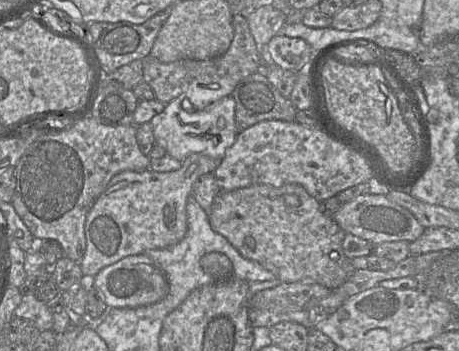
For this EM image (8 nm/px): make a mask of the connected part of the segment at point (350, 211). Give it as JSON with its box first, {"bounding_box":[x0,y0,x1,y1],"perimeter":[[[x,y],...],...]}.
{"bounding_box":[333,195,425,245],"perimeter":[[[360,195],[344,203],[333,219],[343,231],[368,240],[373,245],[389,241],[412,242],[425,230],[411,212],[390,201],[385,195]]]}

